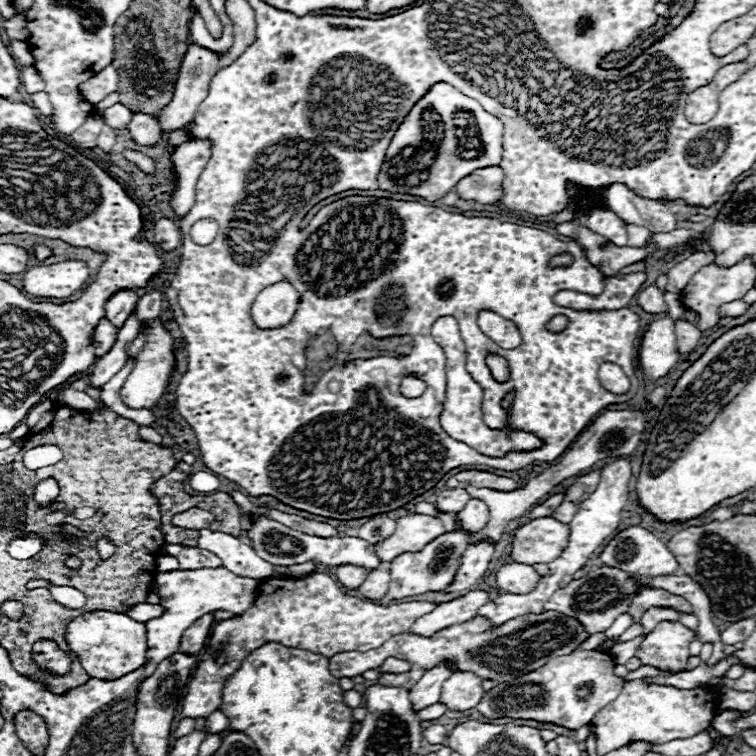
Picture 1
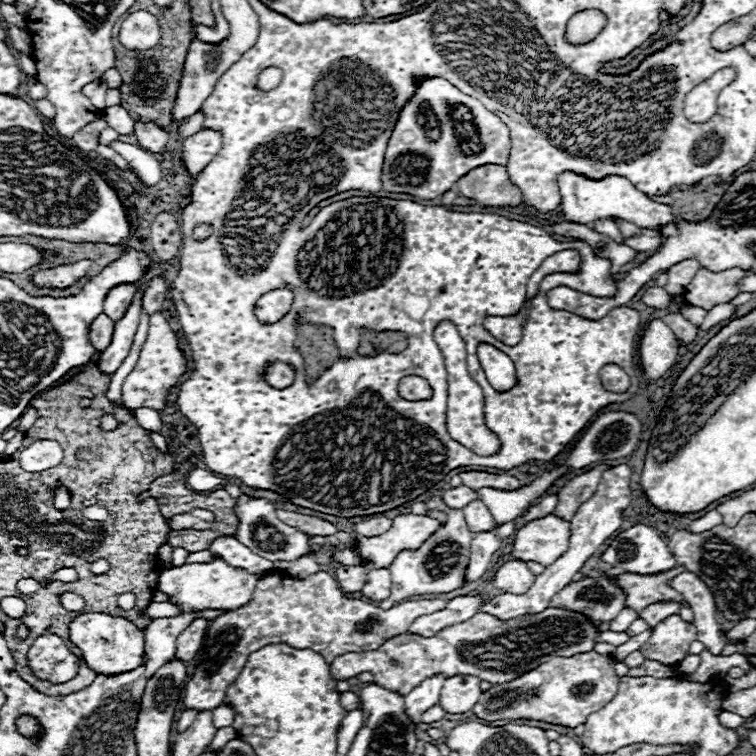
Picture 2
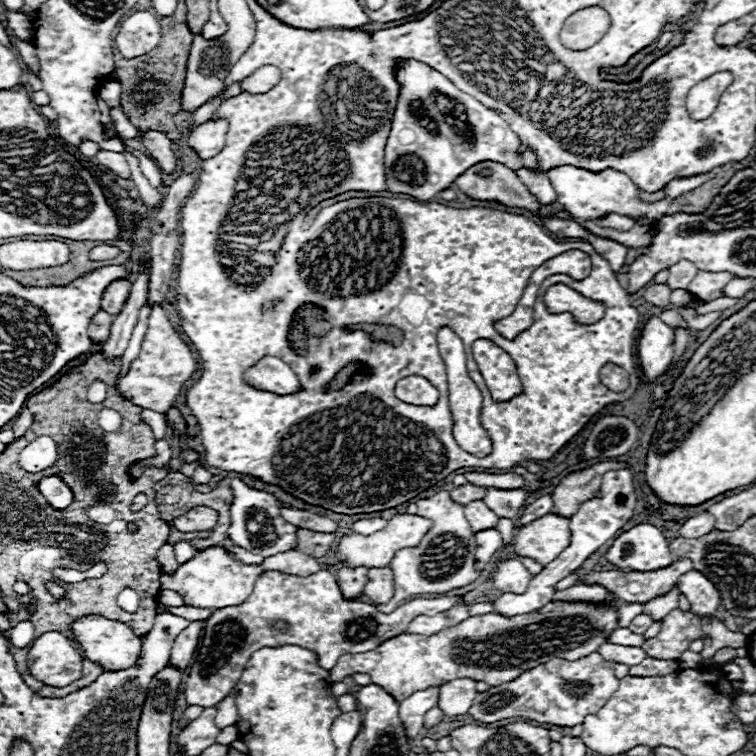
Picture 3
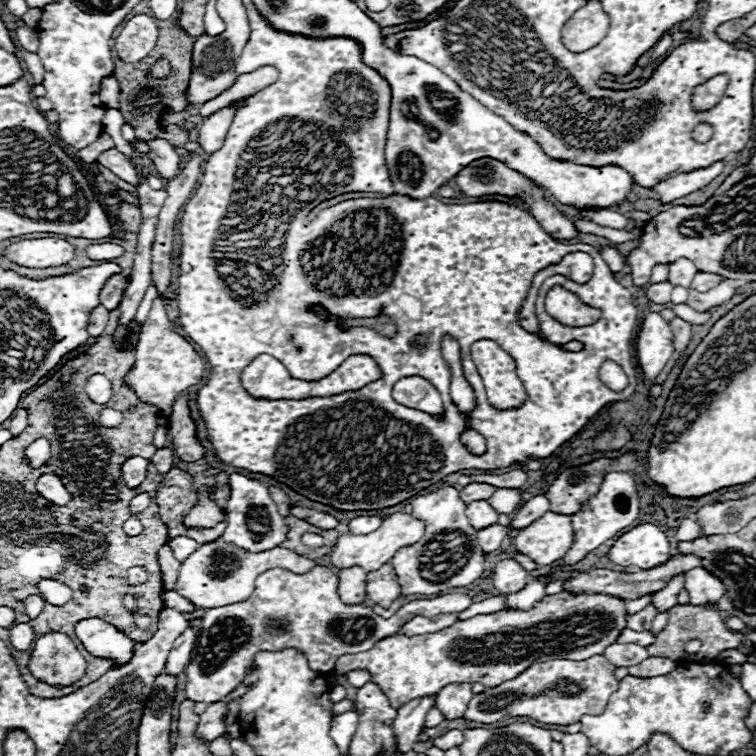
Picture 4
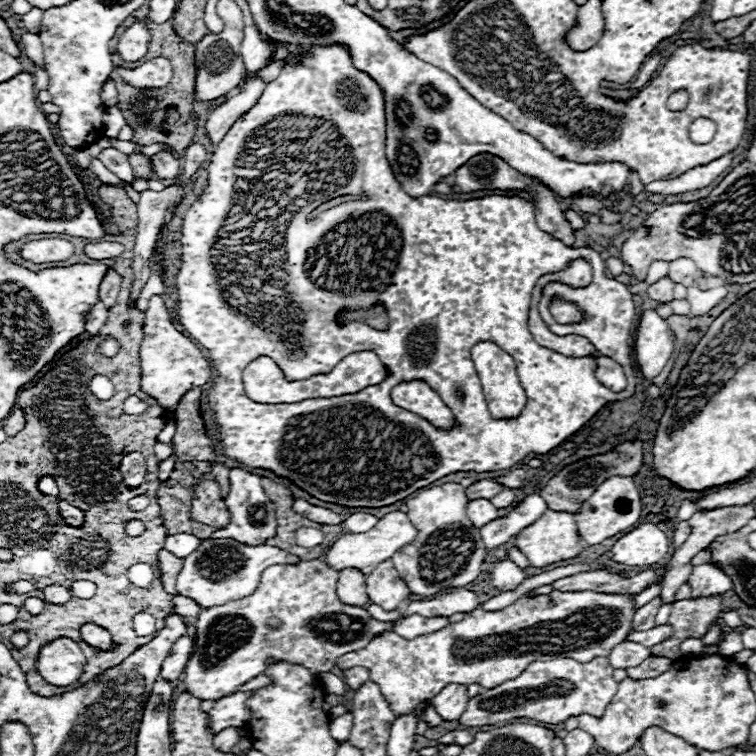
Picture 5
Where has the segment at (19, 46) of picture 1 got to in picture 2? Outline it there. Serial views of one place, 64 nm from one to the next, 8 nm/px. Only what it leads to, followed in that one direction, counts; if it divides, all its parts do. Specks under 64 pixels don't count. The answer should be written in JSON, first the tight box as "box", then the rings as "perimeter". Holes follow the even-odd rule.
{"box":[16,52,37,80],"perimeter":[[[17,52],[16,56],[18,57],[19,66],[22,71],[30,76],[33,80],[37,80],[37,70],[33,59],[31,59],[29,55],[22,52]]]}

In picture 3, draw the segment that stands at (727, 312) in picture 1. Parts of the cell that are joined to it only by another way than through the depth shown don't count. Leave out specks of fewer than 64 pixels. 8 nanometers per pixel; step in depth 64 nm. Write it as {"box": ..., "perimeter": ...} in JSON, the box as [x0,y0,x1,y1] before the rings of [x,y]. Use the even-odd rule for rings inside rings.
{"box":[678,308,722,330],"perimeter":[[[678,308],[678,312],[682,312],[684,314],[684,318],[688,320],[688,324],[690,324],[690,328],[692,330],[706,330],[710,324],[714,324],[718,318],[720,318],[720,314],[722,314],[722,310],[716,310],[716,312],[710,312],[710,314],[704,314],[704,316],[694,316],[694,310],[690,310],[690,308]]]}

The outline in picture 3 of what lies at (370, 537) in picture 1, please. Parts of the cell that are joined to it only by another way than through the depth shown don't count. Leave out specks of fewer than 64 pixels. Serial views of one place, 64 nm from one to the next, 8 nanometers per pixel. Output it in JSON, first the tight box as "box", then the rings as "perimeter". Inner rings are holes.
{"box":[352,518,386,534],"perimeter":[[[370,518],[370,520],[358,520],[358,522],[354,522],[354,526],[352,526],[352,532],[356,532],[356,534],[374,534],[374,532],[378,532],[378,530],[384,530],[386,528],[386,520],[382,520],[382,518]]]}

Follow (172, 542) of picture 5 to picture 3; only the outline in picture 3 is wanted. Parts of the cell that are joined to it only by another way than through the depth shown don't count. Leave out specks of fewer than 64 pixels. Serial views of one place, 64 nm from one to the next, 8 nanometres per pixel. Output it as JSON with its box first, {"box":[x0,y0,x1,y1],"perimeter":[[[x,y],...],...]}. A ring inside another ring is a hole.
{"box":[174,542,196,564],"perimeter":[[[178,542],[174,544],[174,550],[176,550],[176,560],[180,564],[184,564],[186,560],[190,560],[194,554],[196,554],[196,548],[192,548],[188,542]]]}

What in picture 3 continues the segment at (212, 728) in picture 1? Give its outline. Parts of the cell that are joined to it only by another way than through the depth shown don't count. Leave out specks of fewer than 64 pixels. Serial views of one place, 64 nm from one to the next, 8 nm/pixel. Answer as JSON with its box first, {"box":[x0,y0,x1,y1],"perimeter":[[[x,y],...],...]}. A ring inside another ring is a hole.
{"box":[216,694,238,728],"perimeter":[[[230,694],[228,698],[222,700],[222,704],[218,704],[216,726],[226,728],[226,726],[232,726],[236,722],[238,722],[238,718],[234,718],[234,694]]]}

